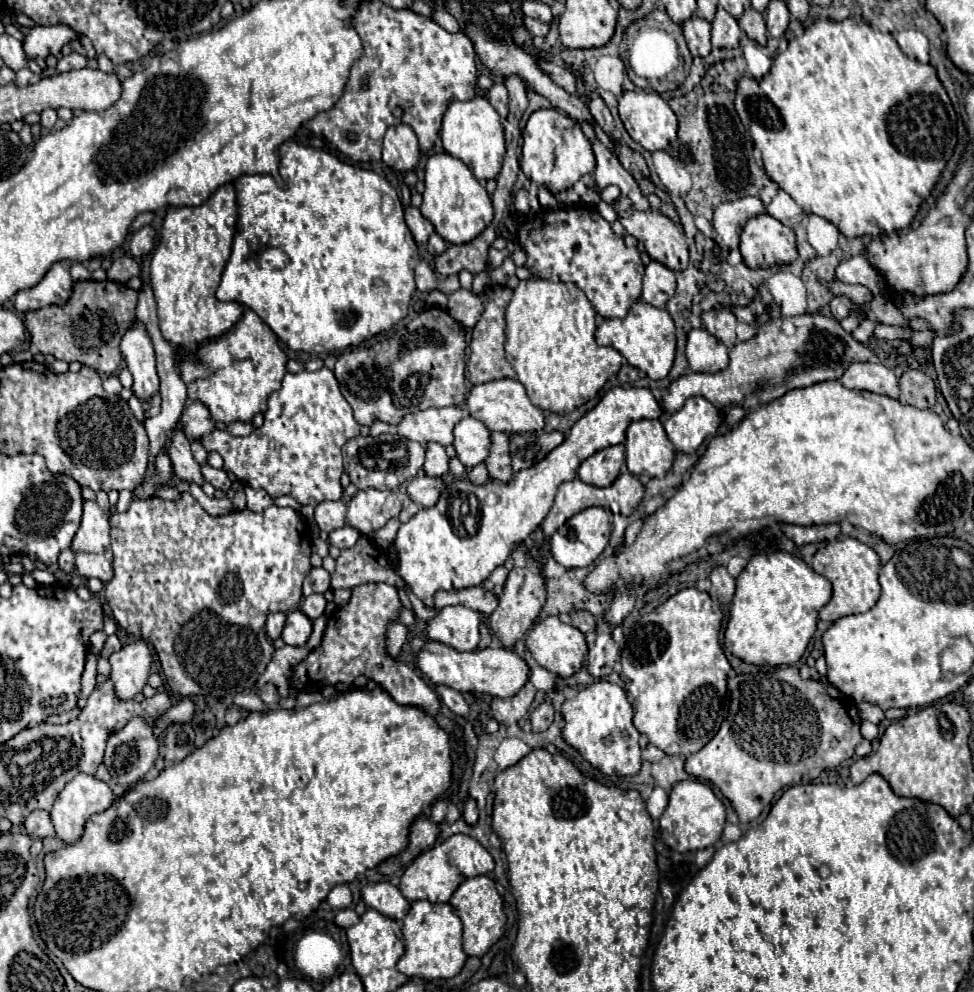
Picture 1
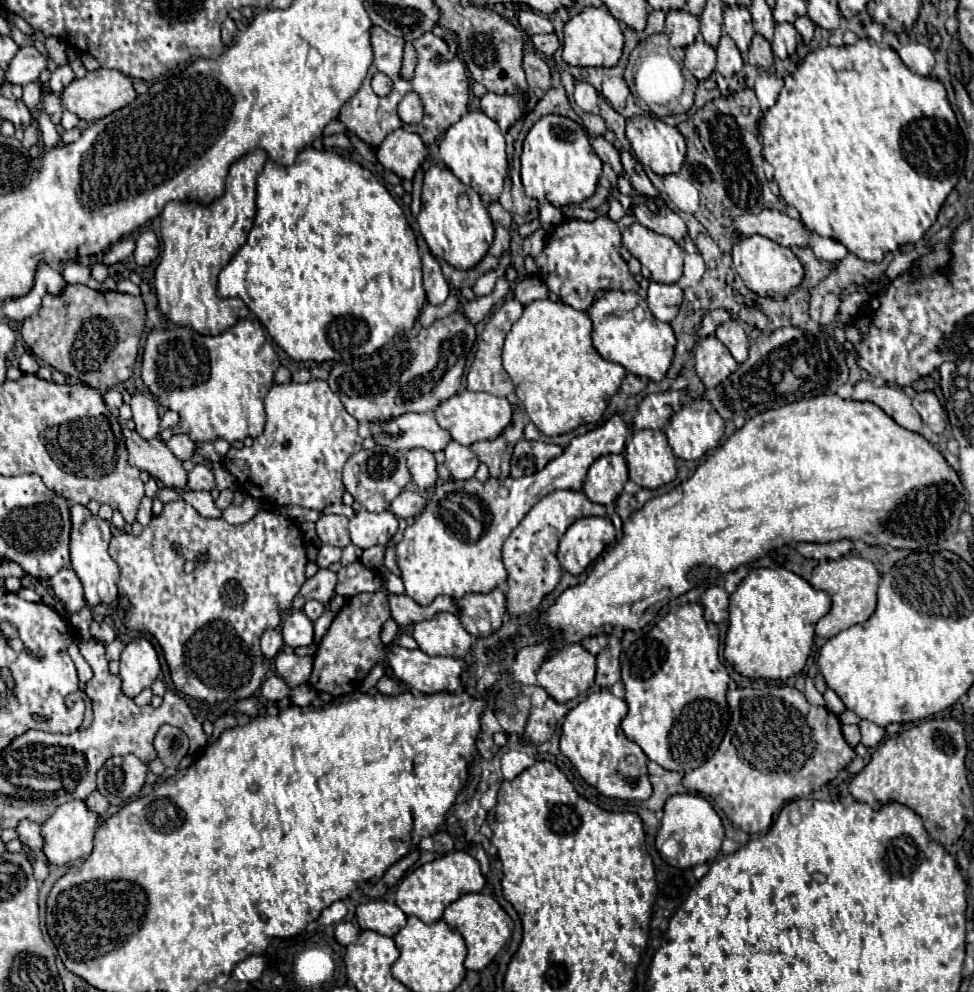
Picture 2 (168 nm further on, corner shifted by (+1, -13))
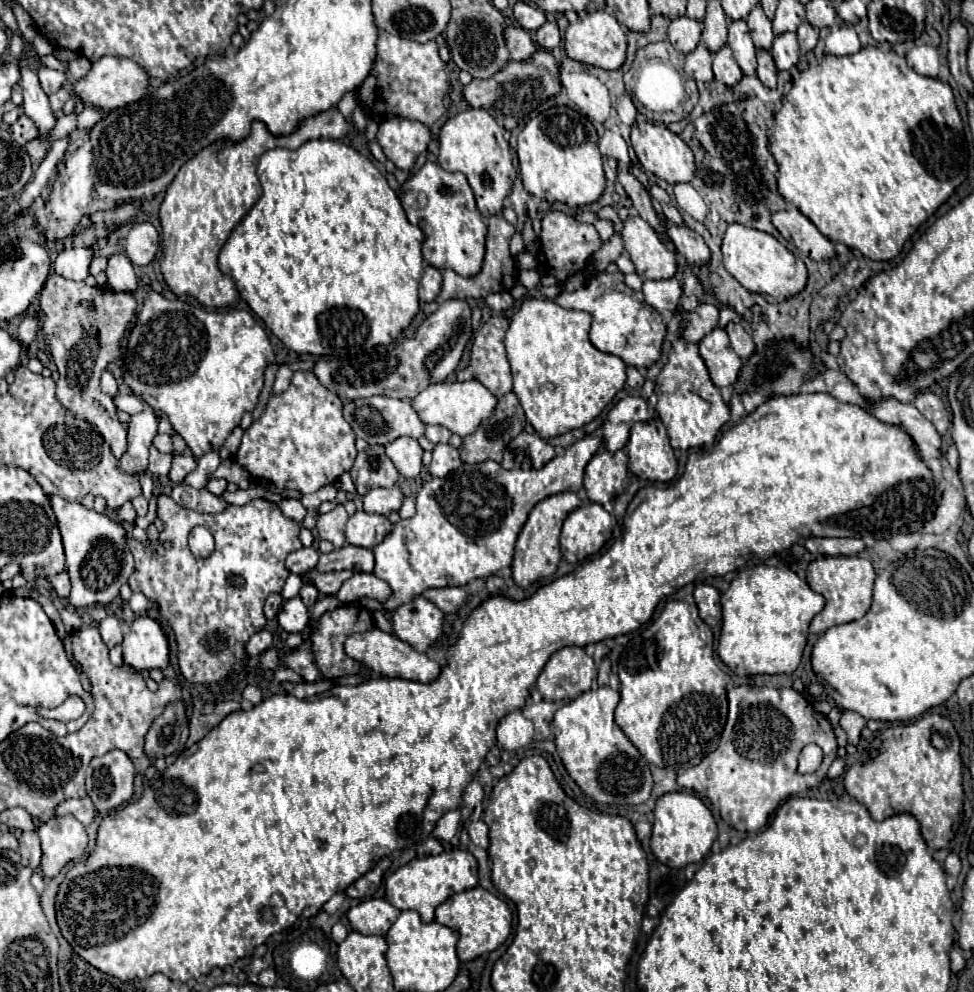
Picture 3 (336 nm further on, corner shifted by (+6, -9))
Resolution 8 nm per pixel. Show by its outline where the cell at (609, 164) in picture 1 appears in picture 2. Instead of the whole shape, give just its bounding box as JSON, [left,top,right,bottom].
[633,205,689,243]

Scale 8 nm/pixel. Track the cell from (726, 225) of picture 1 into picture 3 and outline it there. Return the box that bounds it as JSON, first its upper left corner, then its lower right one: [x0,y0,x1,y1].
[770,209,836,261]

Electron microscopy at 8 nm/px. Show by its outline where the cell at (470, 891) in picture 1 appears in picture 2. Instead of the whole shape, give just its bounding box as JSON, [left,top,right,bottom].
[443,893,513,971]

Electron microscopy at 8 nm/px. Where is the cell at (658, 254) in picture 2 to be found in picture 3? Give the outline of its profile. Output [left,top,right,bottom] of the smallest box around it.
[622,217,678,279]

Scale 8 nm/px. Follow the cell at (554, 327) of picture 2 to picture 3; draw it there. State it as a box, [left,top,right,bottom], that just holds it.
[506,299,626,437]

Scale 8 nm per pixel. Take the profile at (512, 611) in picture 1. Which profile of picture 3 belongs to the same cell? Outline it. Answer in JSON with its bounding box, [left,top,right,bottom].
[512,491,586,587]

